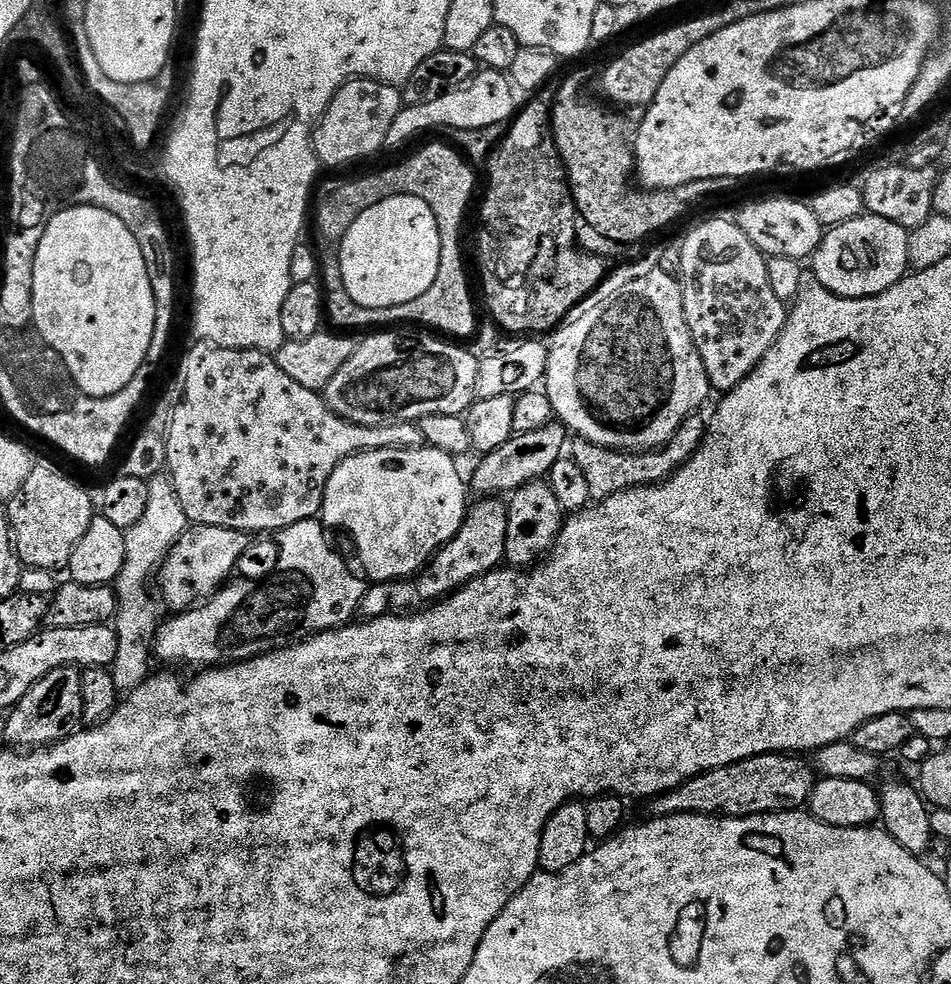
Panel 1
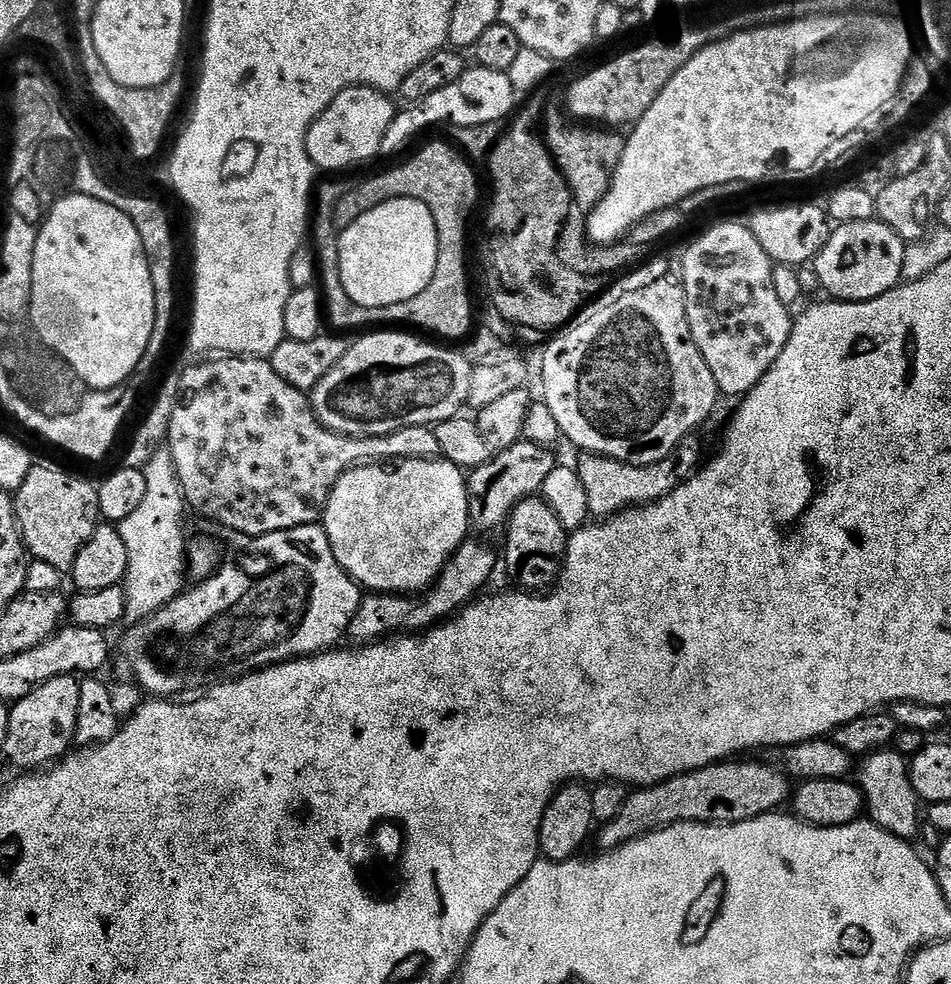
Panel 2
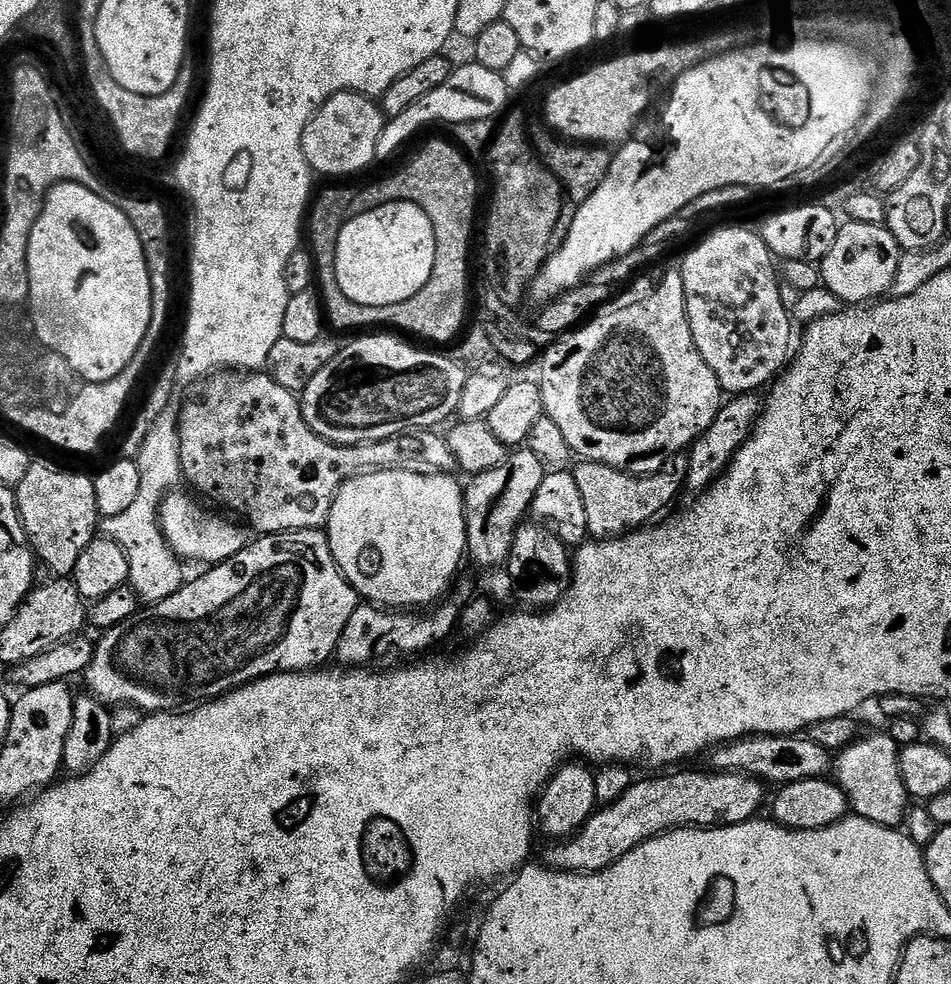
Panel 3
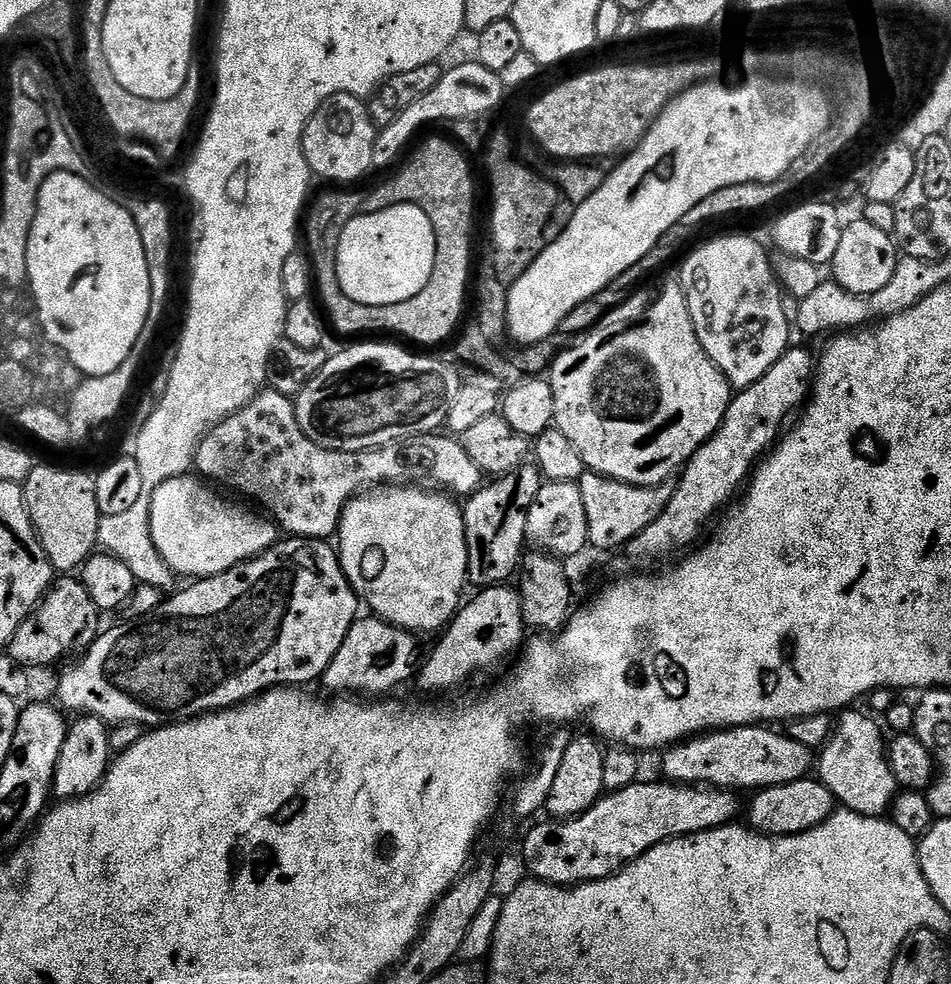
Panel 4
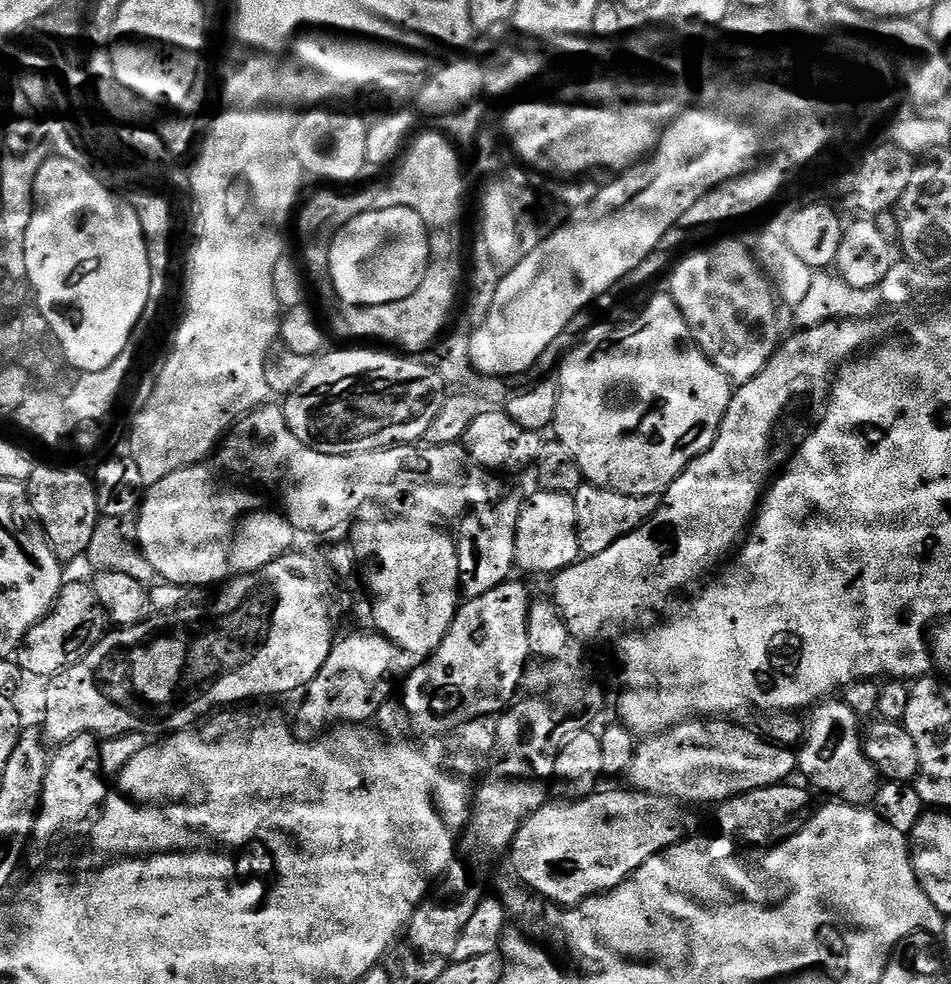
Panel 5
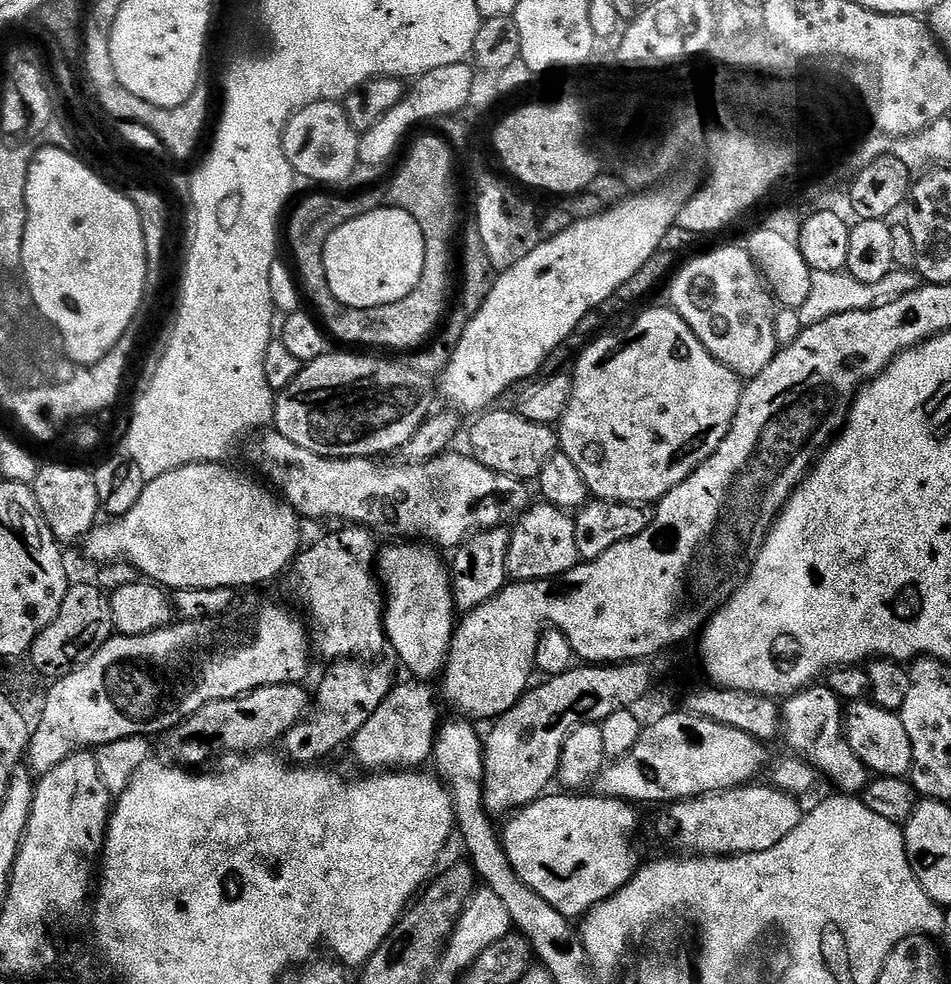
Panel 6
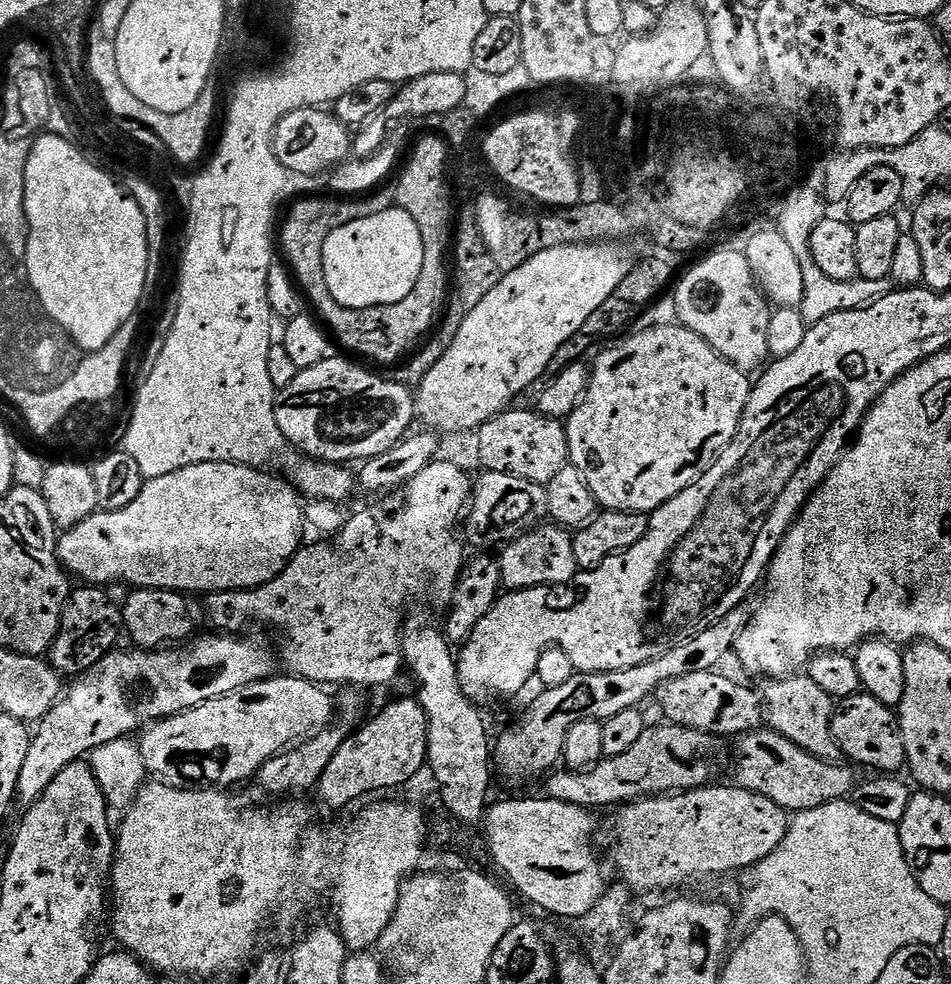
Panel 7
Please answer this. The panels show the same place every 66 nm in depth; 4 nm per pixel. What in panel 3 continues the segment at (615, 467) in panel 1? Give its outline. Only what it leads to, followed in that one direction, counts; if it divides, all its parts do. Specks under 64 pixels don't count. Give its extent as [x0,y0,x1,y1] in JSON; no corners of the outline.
[571,455,688,540]

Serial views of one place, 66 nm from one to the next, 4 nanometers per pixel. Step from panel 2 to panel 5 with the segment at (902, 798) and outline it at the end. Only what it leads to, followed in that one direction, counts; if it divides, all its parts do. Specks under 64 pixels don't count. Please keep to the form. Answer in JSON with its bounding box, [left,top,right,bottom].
[798,698,882,805]

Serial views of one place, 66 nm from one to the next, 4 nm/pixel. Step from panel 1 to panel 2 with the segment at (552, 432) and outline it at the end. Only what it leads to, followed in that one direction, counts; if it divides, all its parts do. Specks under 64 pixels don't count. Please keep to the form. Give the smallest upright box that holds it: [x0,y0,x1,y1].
[467,438,558,532]

